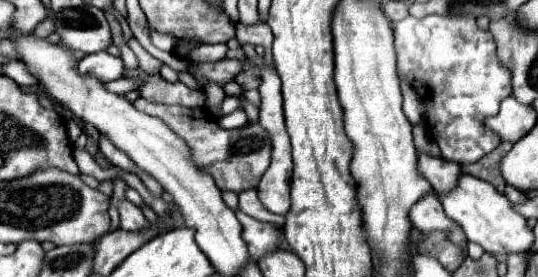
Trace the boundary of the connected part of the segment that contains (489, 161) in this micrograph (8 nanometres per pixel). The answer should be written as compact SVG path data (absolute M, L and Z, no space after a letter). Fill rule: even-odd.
M503 141L493 153L485 155L483 159L479 159L477 163L471 163L471 165L461 165L461 171L463 173L469 173L473 177L479 177L487 183L491 183L499 193L505 191L505 181L503 181L503 175L499 171L499 161L503 159L505 153L511 151L511 143L509 141Z

